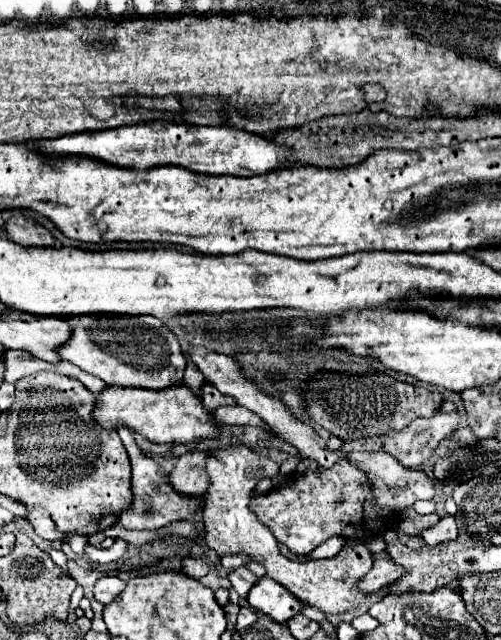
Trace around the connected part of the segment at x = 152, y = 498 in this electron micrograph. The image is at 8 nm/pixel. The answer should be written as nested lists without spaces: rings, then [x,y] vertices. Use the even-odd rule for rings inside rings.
[[[120,427],[118,435],[120,435],[120,439],[128,451],[128,457],[132,461],[132,493],[134,497],[130,507],[120,514],[120,525],[124,529],[158,529],[172,521],[190,521],[190,519],[194,519],[194,515],[204,511],[204,501],[200,501],[198,497],[180,495],[178,491],[172,489],[168,477],[162,471],[162,465],[156,459],[150,459],[140,451],[140,447],[134,441],[134,433],[130,429]]]

